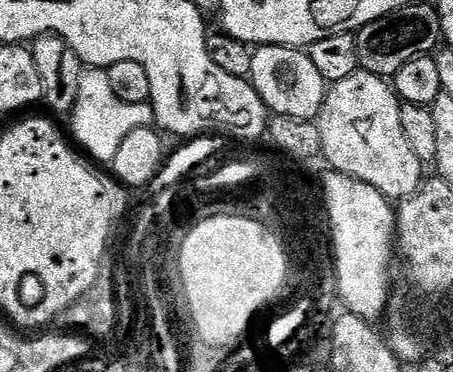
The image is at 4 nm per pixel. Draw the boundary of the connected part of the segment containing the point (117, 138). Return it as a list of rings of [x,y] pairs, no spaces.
[[[87,69],[79,81],[79,97],[71,112],[73,119],[72,138],[82,143],[99,162],[112,164],[115,153],[119,153],[119,145],[123,145],[123,137],[135,129],[148,127],[154,121],[152,104],[140,103],[131,105],[127,101],[119,101],[115,89],[111,89],[108,70]]]

